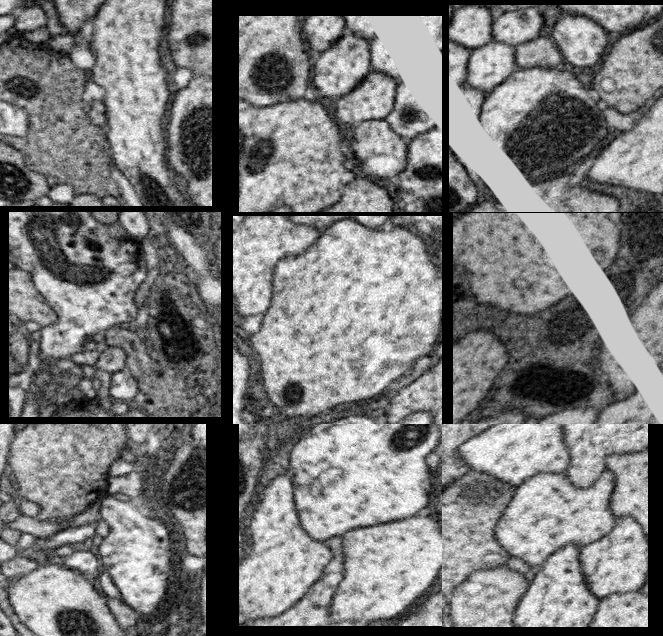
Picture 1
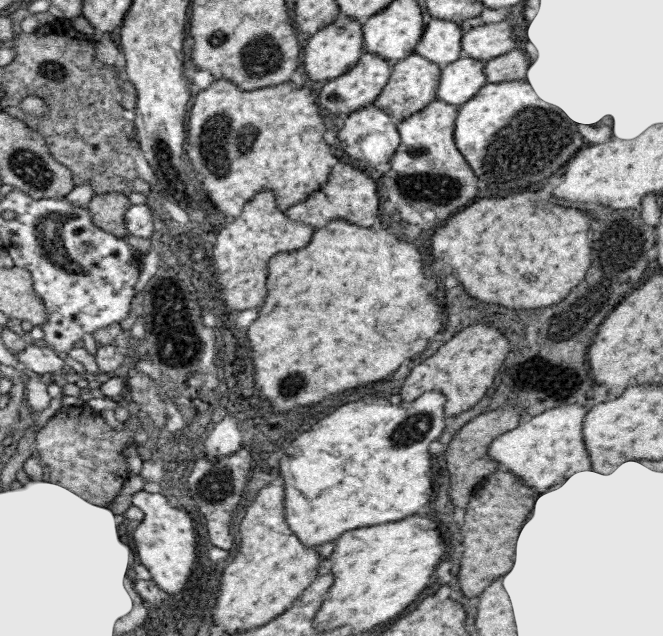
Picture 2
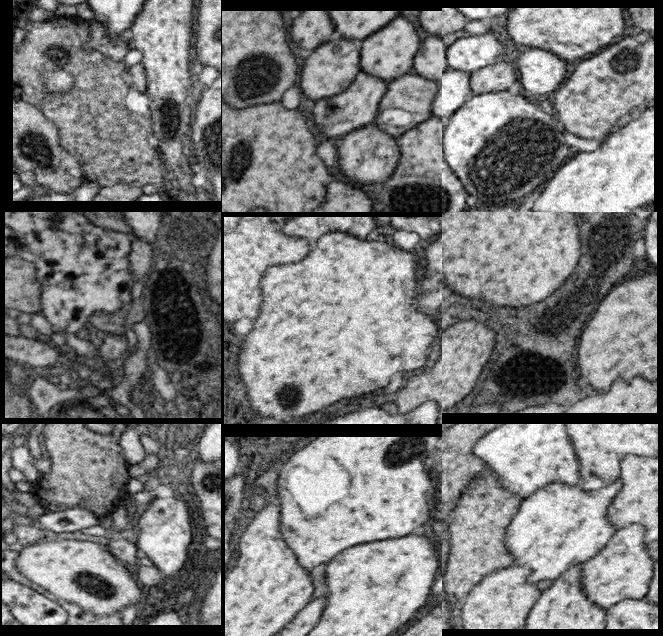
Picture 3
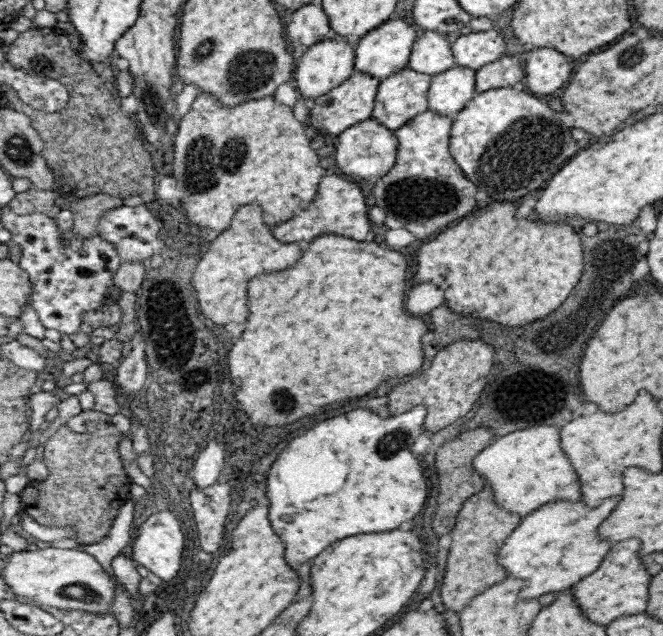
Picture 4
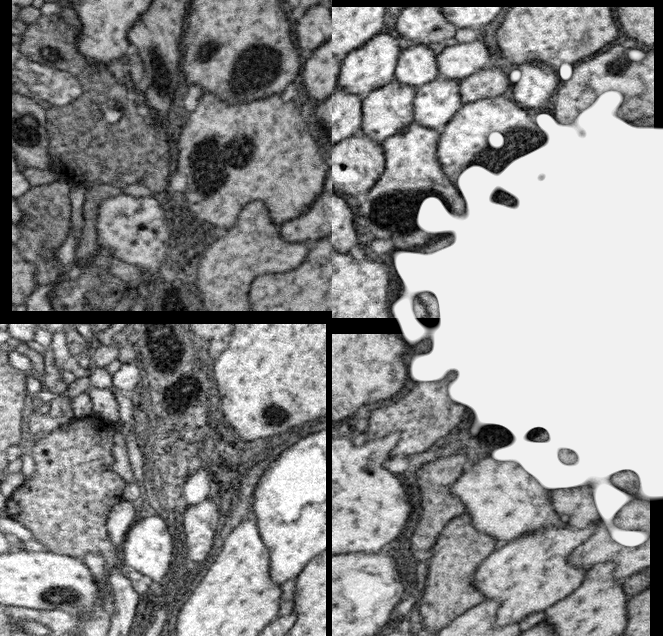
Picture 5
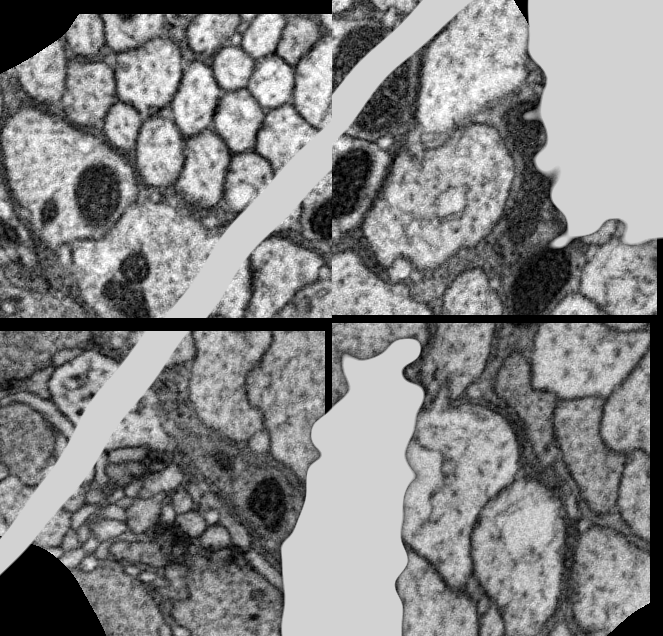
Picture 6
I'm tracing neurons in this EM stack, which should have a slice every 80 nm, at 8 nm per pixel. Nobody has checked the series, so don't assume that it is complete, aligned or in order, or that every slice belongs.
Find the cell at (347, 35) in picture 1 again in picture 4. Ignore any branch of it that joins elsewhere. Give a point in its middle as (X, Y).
(320, 69)

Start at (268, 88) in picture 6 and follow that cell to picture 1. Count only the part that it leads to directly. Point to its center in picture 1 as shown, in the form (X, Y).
(488, 66)

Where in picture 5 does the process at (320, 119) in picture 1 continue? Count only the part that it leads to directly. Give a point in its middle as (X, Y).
(236, 154)

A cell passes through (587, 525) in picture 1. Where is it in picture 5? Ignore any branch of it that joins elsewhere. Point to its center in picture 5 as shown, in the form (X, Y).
(528, 576)

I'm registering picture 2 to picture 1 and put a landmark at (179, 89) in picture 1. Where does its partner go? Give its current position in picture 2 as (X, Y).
(205, 84)

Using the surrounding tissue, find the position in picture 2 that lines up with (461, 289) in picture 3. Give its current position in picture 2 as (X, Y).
(468, 300)

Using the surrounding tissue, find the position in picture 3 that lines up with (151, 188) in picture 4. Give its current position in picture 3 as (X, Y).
(163, 177)

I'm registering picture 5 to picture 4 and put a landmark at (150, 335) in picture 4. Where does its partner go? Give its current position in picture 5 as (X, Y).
(144, 341)

